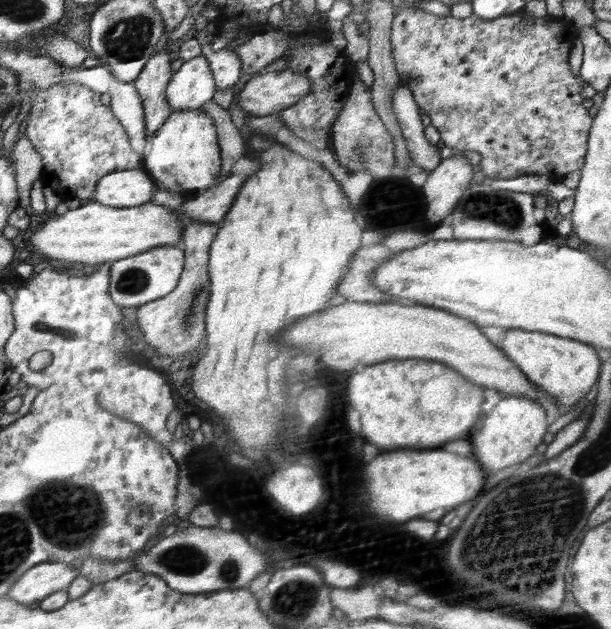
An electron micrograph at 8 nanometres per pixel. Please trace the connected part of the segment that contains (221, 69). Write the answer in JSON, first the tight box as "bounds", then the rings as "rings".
{"bounds":[206,49,242,90],"rings":[[[231,49],[213,51],[206,56],[213,68],[214,80],[218,90],[225,90],[234,86],[242,74],[242,61]]]}

